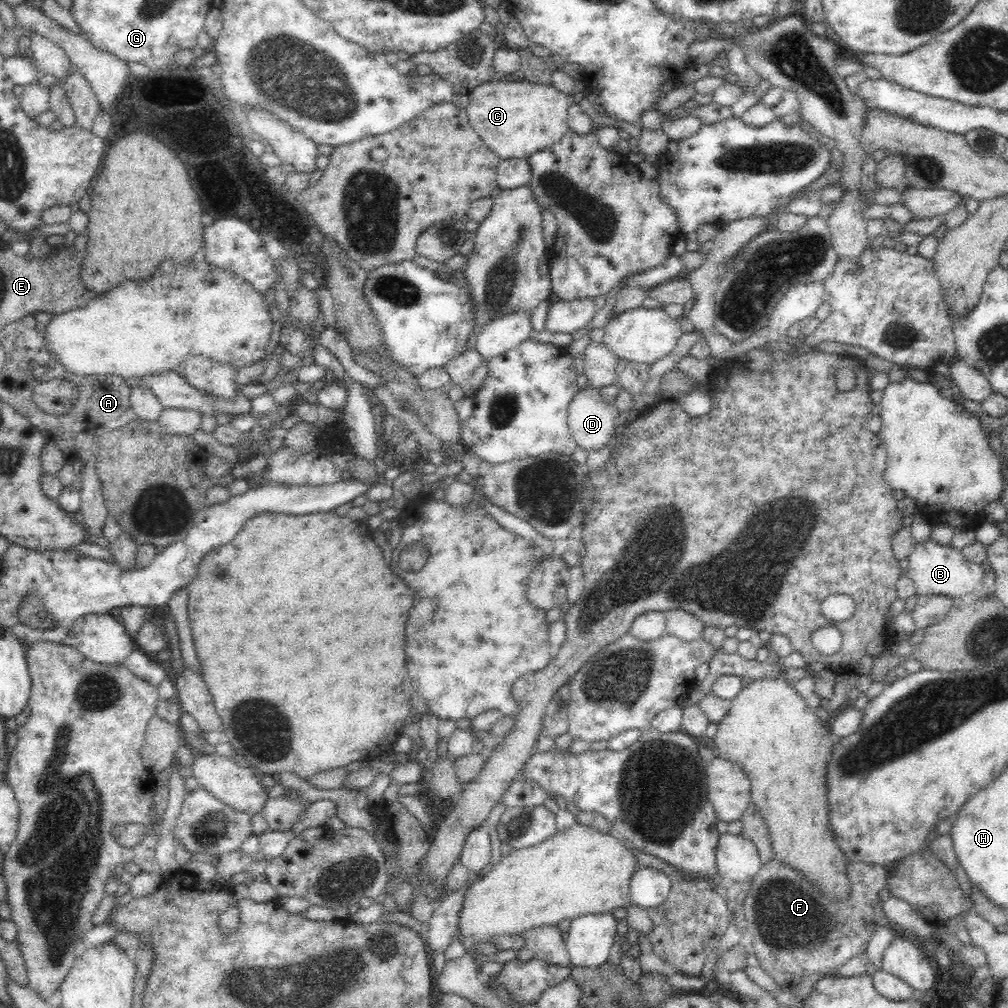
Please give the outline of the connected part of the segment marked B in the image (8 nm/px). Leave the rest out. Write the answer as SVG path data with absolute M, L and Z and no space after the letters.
M929 538L926 542L917 543L914 546L914 552L906 558L909 562L906 575L913 581L914 589L917 595L944 595L949 598L957 599L979 589L984 578L984 568L980 564L965 560L960 550L956 549L950 543L949 545L940 545Z

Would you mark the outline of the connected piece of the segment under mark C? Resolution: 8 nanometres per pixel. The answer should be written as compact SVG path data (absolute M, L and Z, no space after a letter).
M505 78L500 81L483 82L475 86L468 95L469 103L465 109L472 129L476 130L484 144L501 159L527 158L558 142L569 130L567 116L572 101L568 95L554 88L553 84L534 84L526 80Z

